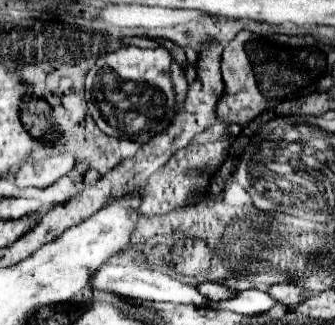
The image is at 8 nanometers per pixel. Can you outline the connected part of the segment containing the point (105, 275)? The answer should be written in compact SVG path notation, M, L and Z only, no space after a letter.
M106 265L102 267L102 271L98 273L98 279L94 279L94 289L104 289L104 291L112 291L112 293L122 293L122 295L136 295L136 299L144 299L144 301L156 301L156 303L192 303L200 309L210 309L208 299L194 287L194 285L186 285L180 283L176 279L172 279L170 275L162 273L162 271L154 271L150 267L142 267L142 265L130 265L130 269L120 267L120 265Z

